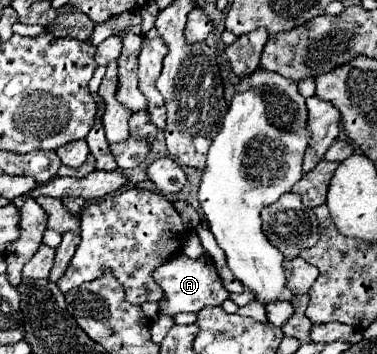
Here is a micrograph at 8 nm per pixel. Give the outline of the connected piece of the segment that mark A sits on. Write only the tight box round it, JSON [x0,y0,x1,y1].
[153,254,229,316]

